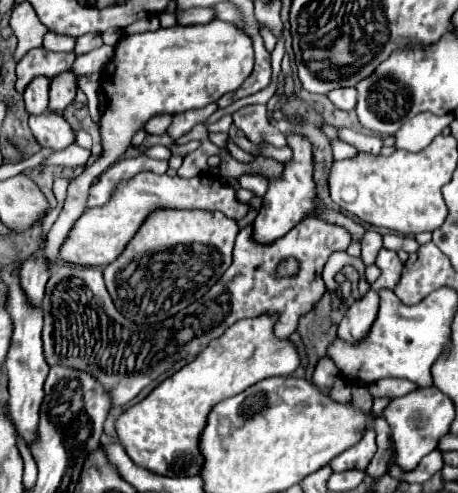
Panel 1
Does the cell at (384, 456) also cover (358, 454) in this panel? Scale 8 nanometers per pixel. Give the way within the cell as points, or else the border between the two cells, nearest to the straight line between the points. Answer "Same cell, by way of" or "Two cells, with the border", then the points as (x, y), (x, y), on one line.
Two cells, with the border (366, 470), (377, 452), (376, 433), (372, 423)

